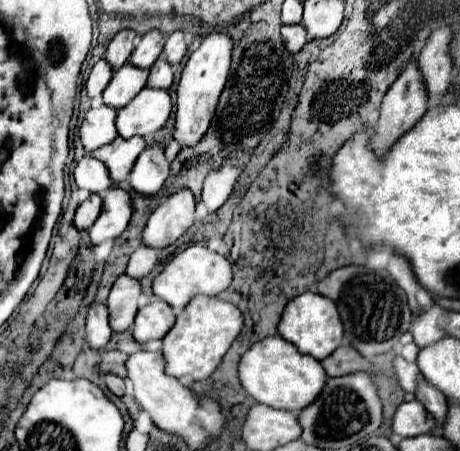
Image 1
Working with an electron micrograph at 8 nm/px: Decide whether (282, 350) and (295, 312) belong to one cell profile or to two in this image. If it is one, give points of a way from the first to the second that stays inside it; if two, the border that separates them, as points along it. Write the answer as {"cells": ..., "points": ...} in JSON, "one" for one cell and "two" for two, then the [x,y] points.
{"cells":"two","points":[[278,334],[297,347],[302,354],[313,355],[315,359],[321,362]]}

